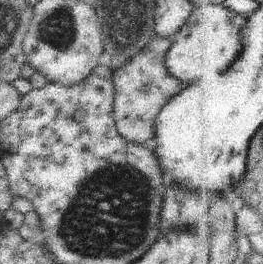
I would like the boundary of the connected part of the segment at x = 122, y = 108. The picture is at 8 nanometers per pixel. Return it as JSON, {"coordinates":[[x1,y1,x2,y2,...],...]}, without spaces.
{"coordinates":[[152,34,150,41,136,54,129,62,126,62,121,68,112,71,113,88,115,91,113,101,113,118,118,133,128,141,140,144,155,135,155,121,162,108,182,91,181,83,174,76,168,73,165,66,165,55,168,48,173,44,172,36,167,38,160,37,158,34]]}

